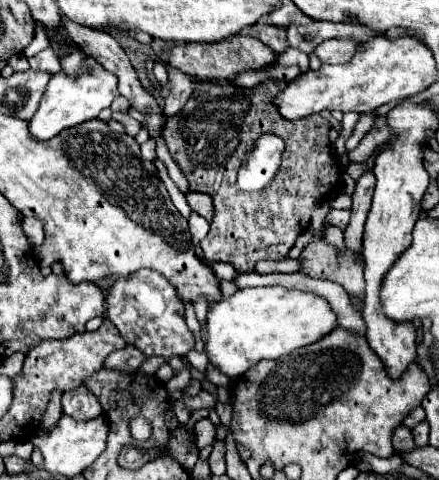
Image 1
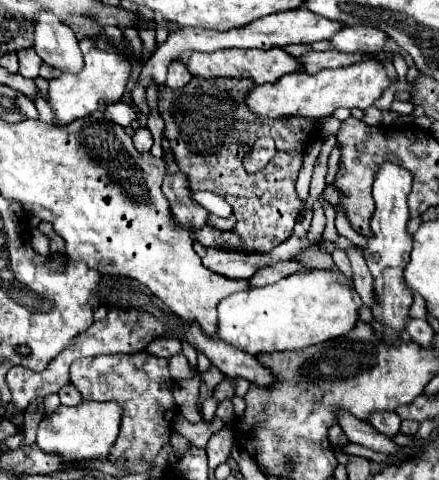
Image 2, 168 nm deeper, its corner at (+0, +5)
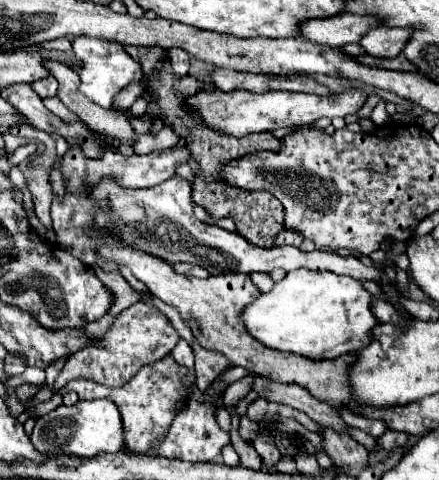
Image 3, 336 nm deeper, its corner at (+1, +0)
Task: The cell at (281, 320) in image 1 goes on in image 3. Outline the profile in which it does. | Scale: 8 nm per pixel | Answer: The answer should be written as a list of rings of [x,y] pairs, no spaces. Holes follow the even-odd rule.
[[[298,269],[290,271],[272,291],[262,293],[250,303],[242,321],[250,335],[270,349],[298,353],[310,359],[336,359],[344,353],[356,353],[372,341],[372,329],[380,323],[372,313],[372,295],[352,277],[328,271]]]

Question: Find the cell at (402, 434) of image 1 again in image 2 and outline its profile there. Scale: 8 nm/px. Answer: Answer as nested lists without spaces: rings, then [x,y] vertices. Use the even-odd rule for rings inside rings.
[[[373,412],[369,416],[369,424],[373,428],[377,428],[377,432],[393,438],[399,434],[399,426],[401,426],[401,418],[395,412]]]

